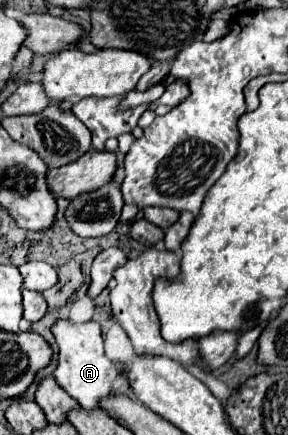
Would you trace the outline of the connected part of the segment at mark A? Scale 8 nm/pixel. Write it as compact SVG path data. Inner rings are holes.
M58 320L52 324L52 334L58 344L58 366L54 370L56 382L78 400L84 410L94 410L100 406L100 398L112 392L112 382L118 370L104 354L104 340L100 334L100 324L90 320L84 324L70 324L68 320Z

